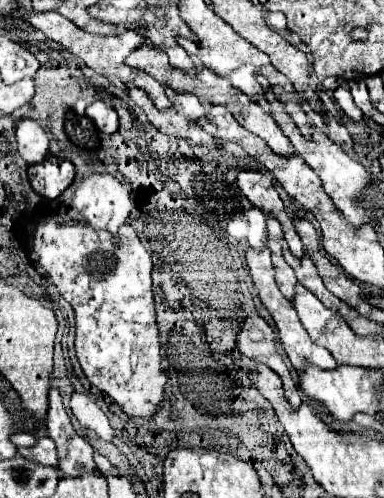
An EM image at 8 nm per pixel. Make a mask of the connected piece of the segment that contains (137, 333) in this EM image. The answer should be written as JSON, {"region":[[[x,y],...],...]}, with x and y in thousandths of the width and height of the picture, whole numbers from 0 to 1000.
{"region":[[[122,438],[91,462],[86,502],[102,510],[107,534],[133,554],[154,590],[190,614],[201,647],[195,703],[206,731],[232,767],[289,795],[336,835],[388,839],[419,815],[430,751],[414,719],[414,667],[404,651],[404,606],[393,586],[393,510],[367,490],[357,466],[326,450],[305,470],[279,462],[242,462],[237,454],[159,454]]]}

